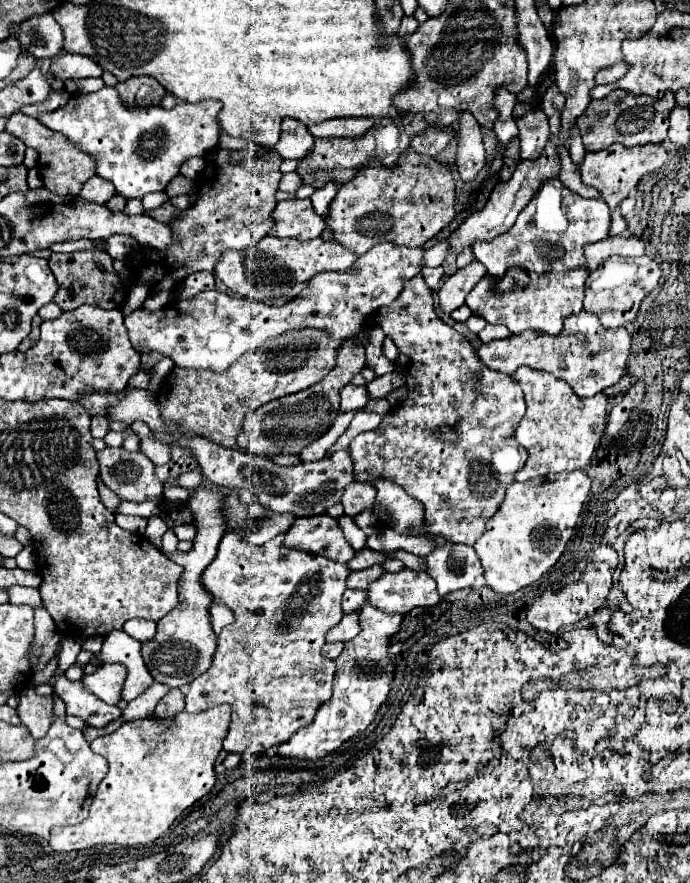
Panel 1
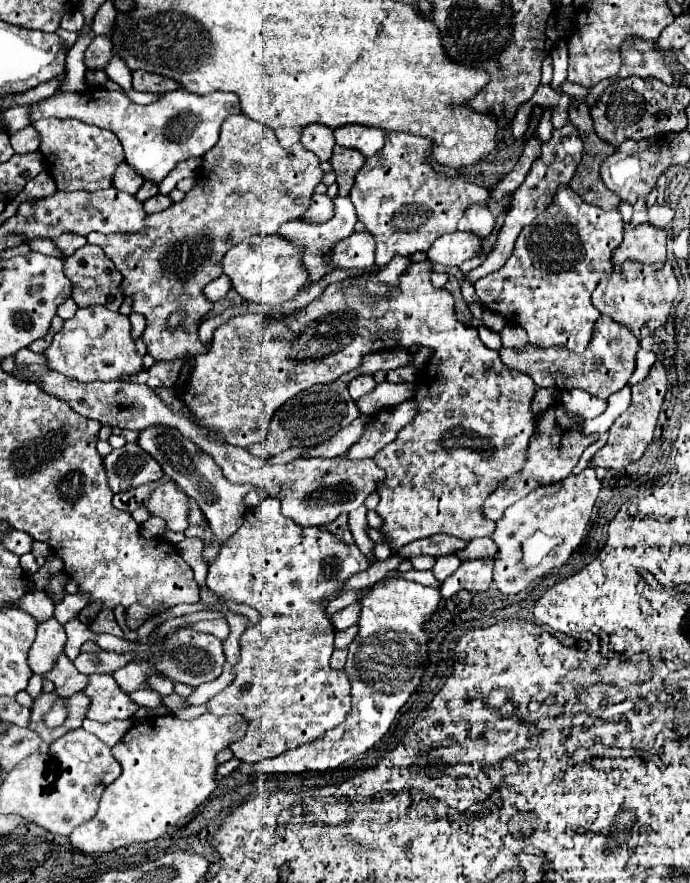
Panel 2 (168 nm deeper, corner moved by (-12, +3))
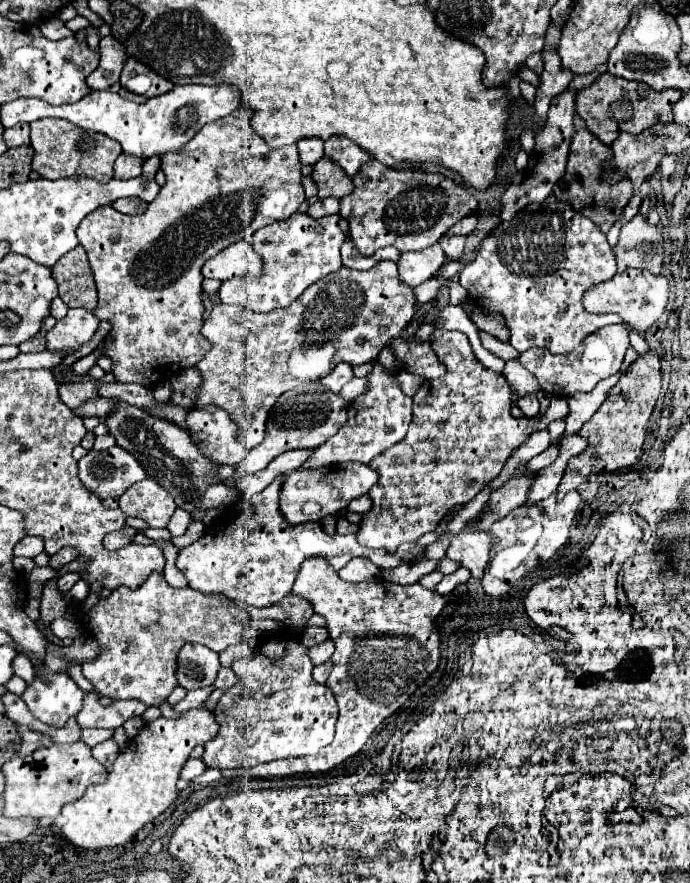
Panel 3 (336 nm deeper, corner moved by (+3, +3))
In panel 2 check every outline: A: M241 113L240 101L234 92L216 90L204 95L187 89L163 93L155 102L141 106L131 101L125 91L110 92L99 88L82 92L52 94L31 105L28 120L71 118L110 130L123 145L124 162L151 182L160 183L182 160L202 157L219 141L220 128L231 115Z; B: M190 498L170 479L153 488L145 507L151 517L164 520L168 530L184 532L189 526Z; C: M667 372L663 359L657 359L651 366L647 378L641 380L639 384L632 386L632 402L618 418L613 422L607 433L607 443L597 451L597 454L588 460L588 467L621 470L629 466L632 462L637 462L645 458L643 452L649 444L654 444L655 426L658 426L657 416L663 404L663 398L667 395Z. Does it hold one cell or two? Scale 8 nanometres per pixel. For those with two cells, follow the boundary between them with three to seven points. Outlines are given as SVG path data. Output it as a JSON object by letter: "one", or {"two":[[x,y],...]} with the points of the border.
{"A":"one","B":"one","C":"one"}

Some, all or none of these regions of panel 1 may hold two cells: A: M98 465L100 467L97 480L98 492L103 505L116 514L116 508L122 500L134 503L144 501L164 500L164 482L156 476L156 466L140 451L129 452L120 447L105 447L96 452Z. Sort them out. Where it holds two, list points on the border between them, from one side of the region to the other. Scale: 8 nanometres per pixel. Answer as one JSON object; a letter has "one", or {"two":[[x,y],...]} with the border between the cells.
{"A":{"two":[[99,476],[102,482],[121,500]]}}

